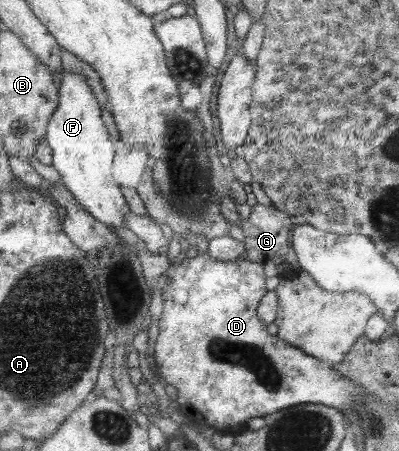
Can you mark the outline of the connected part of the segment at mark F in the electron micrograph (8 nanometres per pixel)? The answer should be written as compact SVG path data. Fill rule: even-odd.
M67 72L59 80L59 105L55 109L49 126L46 127L45 141L52 152L52 165L61 176L61 182L83 209L95 220L112 231L123 219L125 201L119 193L117 183L111 177L111 159L117 149L109 143L107 129L101 123L101 111L91 95L83 75Z

